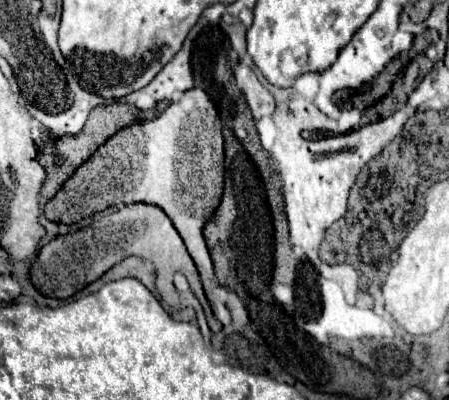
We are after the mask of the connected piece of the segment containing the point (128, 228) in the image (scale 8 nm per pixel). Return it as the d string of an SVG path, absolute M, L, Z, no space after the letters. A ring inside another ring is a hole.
M129 204L119 208L117 212L105 216L103 220L95 222L89 228L81 228L77 232L57 236L47 246L43 246L37 254L37 260L31 266L31 282L33 286L51 298L71 298L75 292L91 284L93 280L101 278L111 266L121 262L127 256L139 256L143 260L149 260L157 268L157 290L165 302L171 302L173 296L173 274L181 272L187 276L193 294L199 298L204 309L206 319L213 332L222 329L221 323L215 318L208 303L201 280L197 274L197 268L187 254L187 248L181 240L181 236L175 232L175 226L167 218L167 214L149 204ZM87 282L87 284L85 284Z

